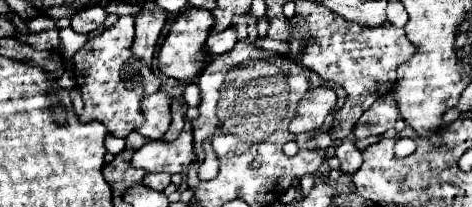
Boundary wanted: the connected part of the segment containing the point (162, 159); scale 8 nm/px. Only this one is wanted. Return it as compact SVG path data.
M187 121L175 141L147 141L133 153L131 165L145 169L147 173L185 173L187 167L197 159L193 149L193 127Z

